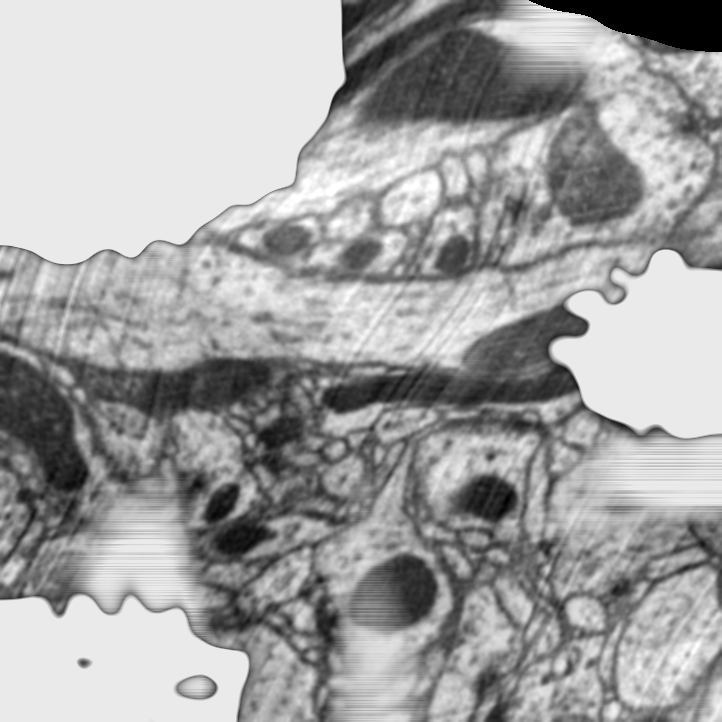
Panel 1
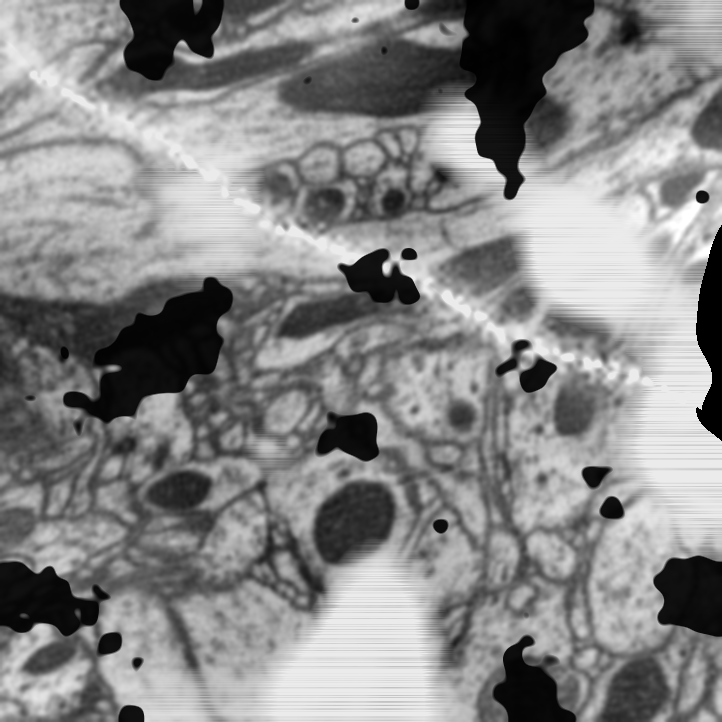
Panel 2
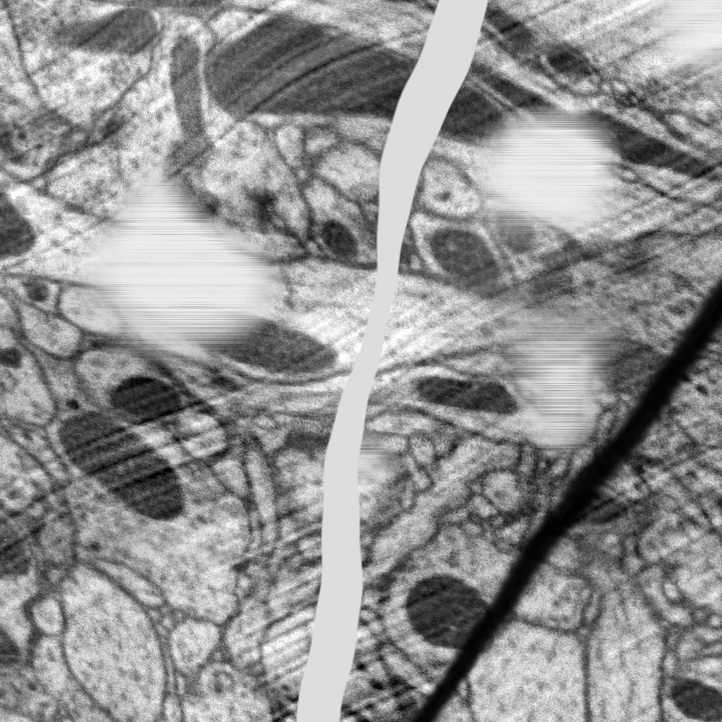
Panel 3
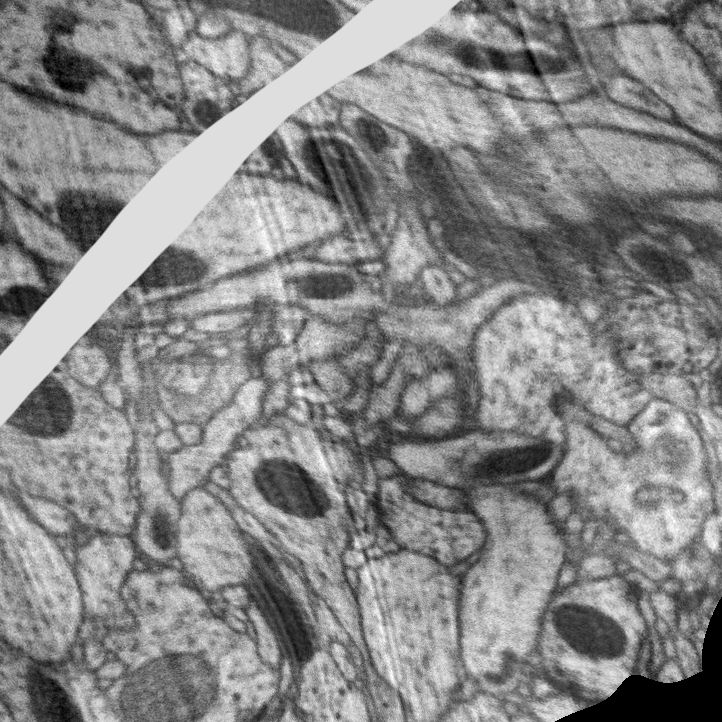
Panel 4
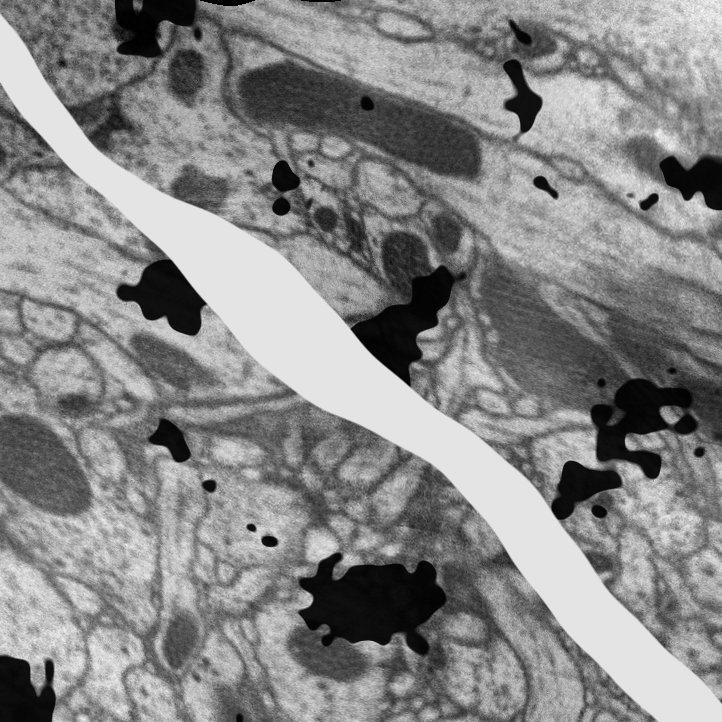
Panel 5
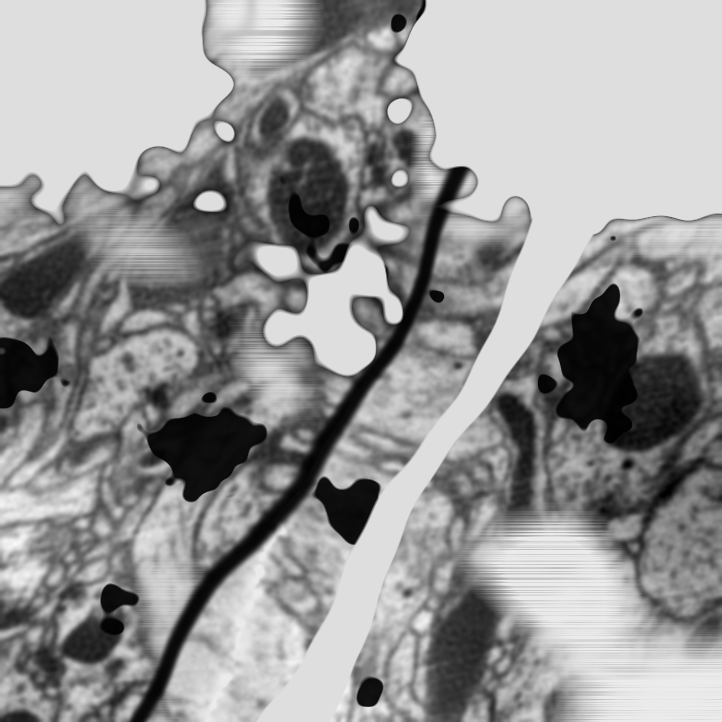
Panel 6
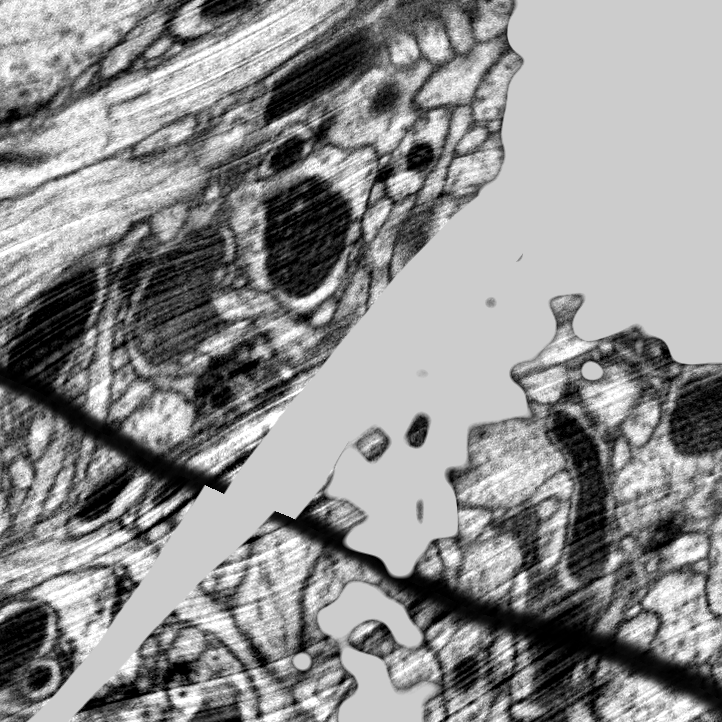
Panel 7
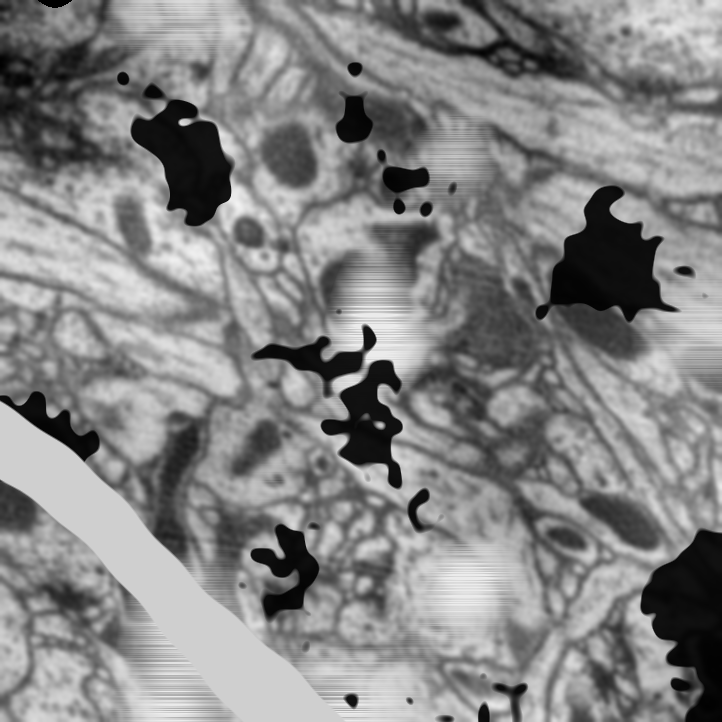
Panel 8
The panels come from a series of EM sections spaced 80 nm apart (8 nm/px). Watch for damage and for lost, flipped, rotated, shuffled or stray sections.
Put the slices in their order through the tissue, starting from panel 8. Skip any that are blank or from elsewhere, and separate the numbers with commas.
8, 7, 6, 5, 4, 3, 2, 1

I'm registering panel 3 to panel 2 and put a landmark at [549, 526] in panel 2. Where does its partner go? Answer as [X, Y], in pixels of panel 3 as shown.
[195, 614]

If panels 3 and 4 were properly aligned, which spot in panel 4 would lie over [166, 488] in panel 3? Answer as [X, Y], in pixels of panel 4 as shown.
[57, 410]

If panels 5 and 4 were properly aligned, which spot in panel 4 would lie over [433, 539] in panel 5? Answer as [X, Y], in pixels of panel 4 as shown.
[393, 410]

